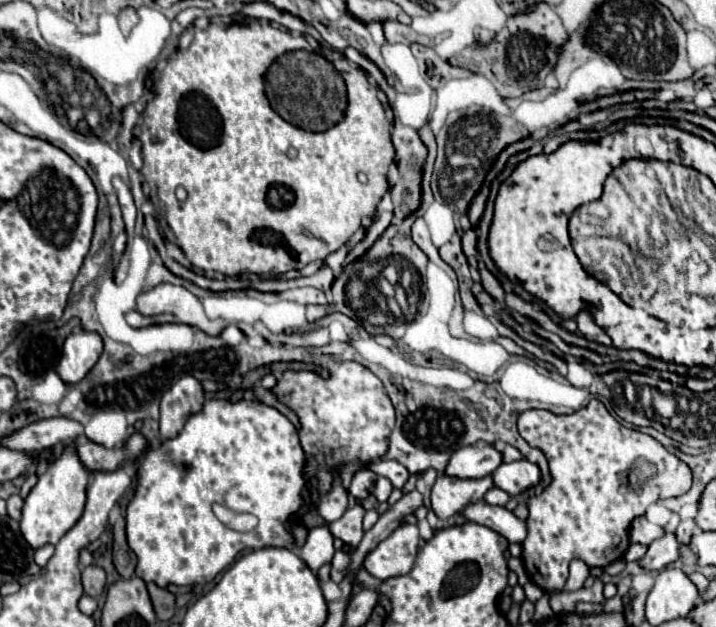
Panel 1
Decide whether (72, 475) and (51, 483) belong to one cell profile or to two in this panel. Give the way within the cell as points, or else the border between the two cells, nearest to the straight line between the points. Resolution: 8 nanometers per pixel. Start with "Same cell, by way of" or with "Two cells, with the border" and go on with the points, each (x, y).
Same cell, by way of (62, 482)

